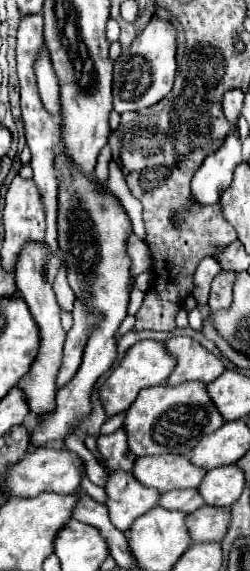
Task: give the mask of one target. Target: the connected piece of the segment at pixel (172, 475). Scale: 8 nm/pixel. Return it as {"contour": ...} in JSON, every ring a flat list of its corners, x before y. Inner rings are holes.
{"contour":[[162,454,136,458,132,474,140,484,156,488,158,492,168,492,178,488,198,488,206,470,190,464,186,456]]}

